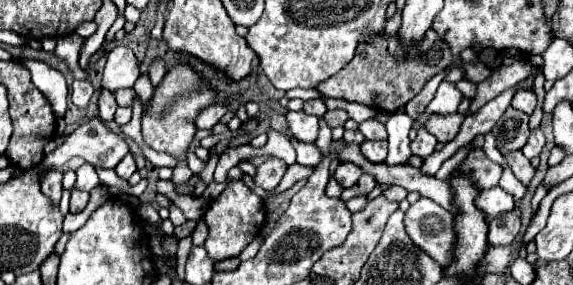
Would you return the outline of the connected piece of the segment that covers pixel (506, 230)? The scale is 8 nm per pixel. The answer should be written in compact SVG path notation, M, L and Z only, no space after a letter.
M513 209L509 213L503 213L503 215L497 215L495 219L489 221L489 243L493 247L499 247L499 245L509 245L515 235L519 233L519 227L521 227L521 219L519 219L519 211Z

